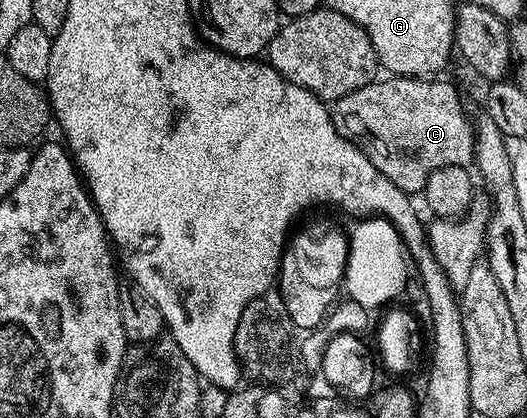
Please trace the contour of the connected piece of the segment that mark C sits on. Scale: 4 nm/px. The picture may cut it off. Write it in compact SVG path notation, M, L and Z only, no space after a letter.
M388 76L383 80L377 80L366 84L362 88L358 88L354 92L350 92L346 96L342 96L339 100L331 103L332 123L336 131L346 140L355 142L357 146L363 150L364 155L374 164L374 168L378 168L378 172L382 172L382 176L386 176L386 180L390 180L398 188L402 188L410 196L423 191L426 180L434 171L443 166L466 166L471 167L476 157L476 131L474 129L473 119L468 119L468 114L464 111L464 102L460 99L460 94L448 82L436 82L440 80L429 80L427 77L422 78L405 78L403 76Z

